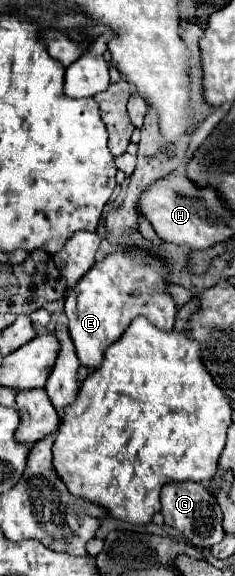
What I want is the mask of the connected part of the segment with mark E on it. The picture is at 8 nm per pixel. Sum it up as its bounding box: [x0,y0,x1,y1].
[66,247,176,371]

